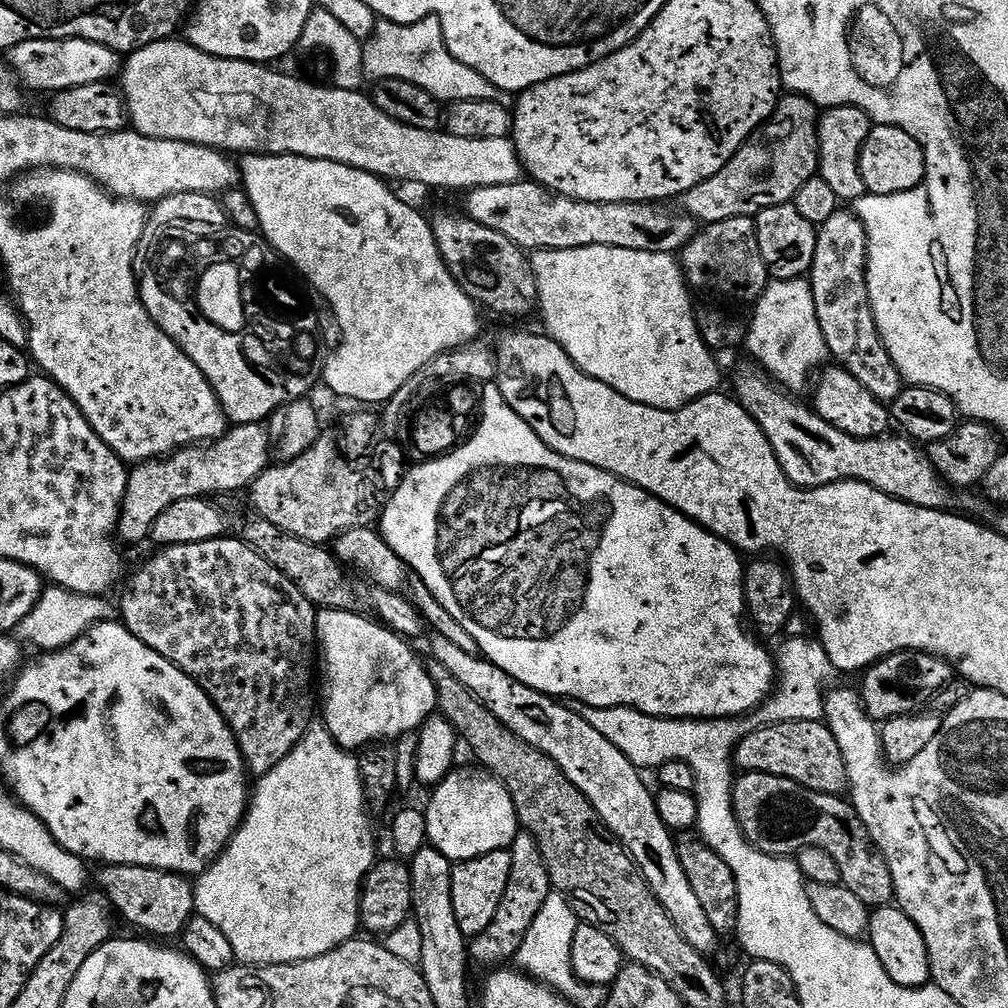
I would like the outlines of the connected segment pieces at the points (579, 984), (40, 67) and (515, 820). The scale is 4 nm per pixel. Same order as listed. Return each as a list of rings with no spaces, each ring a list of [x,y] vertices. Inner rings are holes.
[[[554,890],[547,896],[542,910],[532,923],[531,933],[524,939],[523,947],[533,975],[572,1004],[581,998],[583,990],[586,989],[585,983],[575,974],[573,966],[574,938],[580,923],[580,917],[575,910],[577,911],[565,893]]]
[[[69,36],[62,40],[27,40],[16,45],[15,71],[25,85],[38,88],[47,94],[65,92],[78,86],[103,84],[111,81],[112,75],[119,73],[122,60],[119,60],[117,49],[100,44],[96,40],[84,40],[81,36]]]
[[[462,768],[453,770],[441,784],[435,785],[433,792],[436,793],[432,796],[432,808],[436,811],[440,832],[448,839],[449,846],[460,855],[461,861],[465,861],[515,845],[522,828],[511,790],[496,777],[499,775],[495,771]]]

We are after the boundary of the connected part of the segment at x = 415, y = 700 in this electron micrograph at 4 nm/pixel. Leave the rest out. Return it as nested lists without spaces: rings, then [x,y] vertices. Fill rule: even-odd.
[[[332,610],[327,613],[329,616],[325,618],[323,617],[322,624],[322,668],[328,671],[328,716],[332,719],[332,724],[330,723],[330,731],[333,736],[336,737],[337,740],[340,741],[341,744],[344,745],[345,748],[349,750],[360,750],[360,747],[363,744],[370,744],[369,746],[375,745],[377,742],[384,742],[387,740],[396,740],[392,738],[405,737],[406,733],[413,730],[417,731],[420,727],[423,727],[423,724],[426,719],[427,713],[435,713],[439,708],[438,702],[436,700],[438,694],[440,696],[440,688],[438,692],[438,688],[436,686],[435,680],[432,678],[429,670],[426,668],[425,664],[421,662],[421,660],[414,654],[408,654],[408,640],[400,633],[395,633],[393,629],[389,629],[387,627],[380,630],[375,626],[372,626],[372,621],[374,618],[371,618],[368,622],[366,620],[362,620],[359,616],[359,612],[346,612],[343,610]]]

